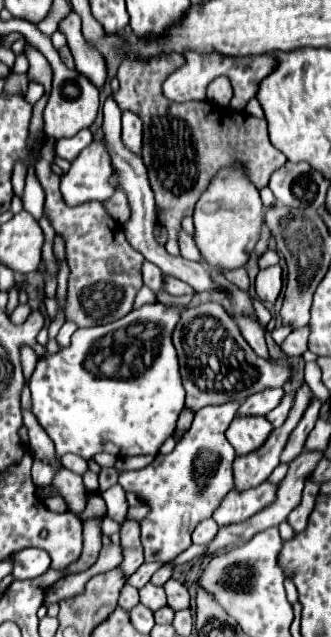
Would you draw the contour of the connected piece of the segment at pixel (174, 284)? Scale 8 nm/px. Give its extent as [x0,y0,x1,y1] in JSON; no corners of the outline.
[166,278,196,296]

